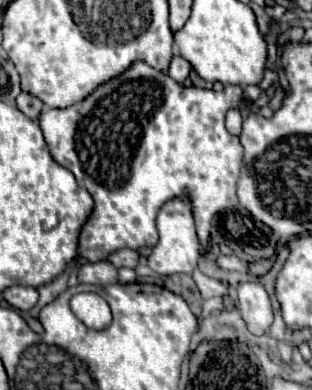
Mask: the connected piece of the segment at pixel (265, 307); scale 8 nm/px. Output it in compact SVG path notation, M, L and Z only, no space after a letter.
M243 282L237 286L237 290L239 290L237 306L249 332L255 336L267 334L273 324L273 310L265 288L261 284Z

